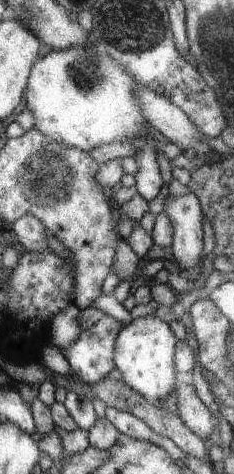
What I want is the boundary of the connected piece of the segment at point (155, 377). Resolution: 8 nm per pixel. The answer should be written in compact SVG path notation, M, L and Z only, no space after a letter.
M138 317L118 333L114 341L114 365L122 375L126 387L142 395L146 401L164 401L176 387L176 363L172 363L174 335L170 333L166 321L160 317Z

